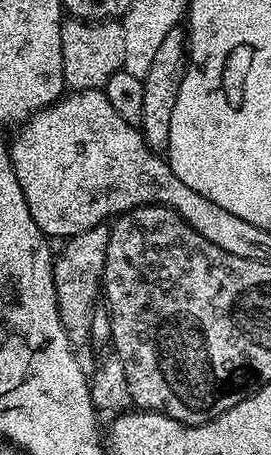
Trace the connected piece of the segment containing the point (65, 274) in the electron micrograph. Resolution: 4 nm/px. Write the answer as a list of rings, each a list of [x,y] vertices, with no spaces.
[[[103,223],[92,227],[88,231],[84,231],[80,235],[69,238],[65,242],[66,245],[62,250],[57,250],[54,257],[54,287],[56,289],[56,303],[60,311],[60,323],[64,325],[64,331],[72,339],[90,337],[92,331],[92,319],[96,312],[96,306],[100,301],[100,282],[102,280],[102,272],[106,266],[106,248],[108,247],[108,239],[110,238],[110,225]]]

